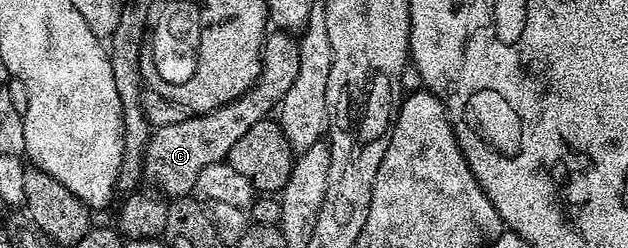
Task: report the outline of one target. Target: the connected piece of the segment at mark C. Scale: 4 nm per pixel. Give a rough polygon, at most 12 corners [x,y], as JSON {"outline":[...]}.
{"outline":[[298,41],[262,42],[257,81],[235,101],[154,129],[141,172],[167,198],[282,104]]}

